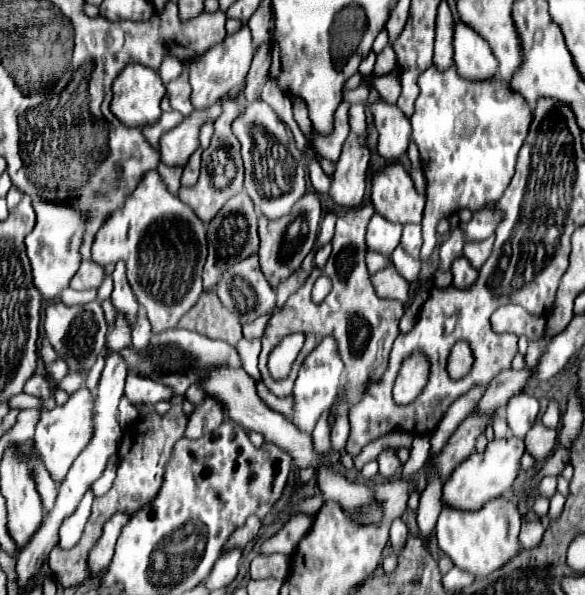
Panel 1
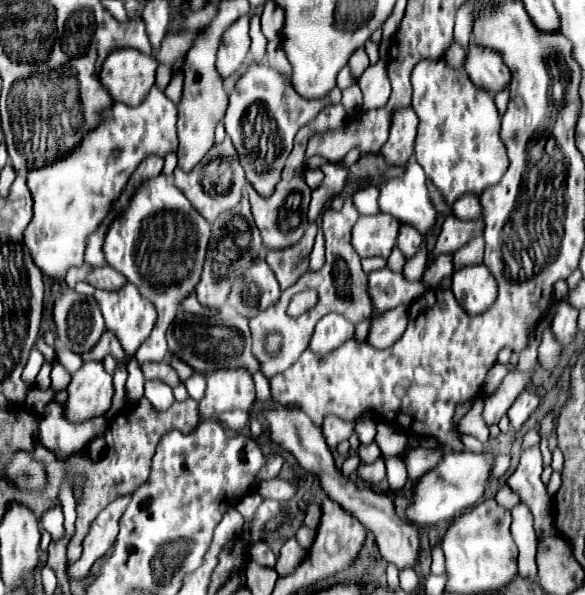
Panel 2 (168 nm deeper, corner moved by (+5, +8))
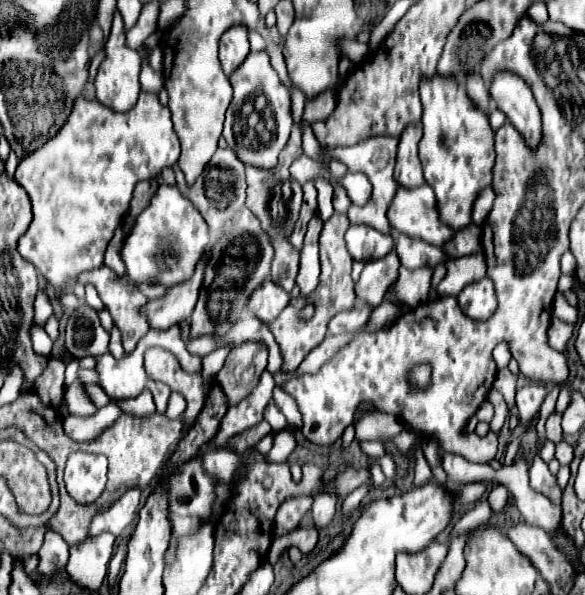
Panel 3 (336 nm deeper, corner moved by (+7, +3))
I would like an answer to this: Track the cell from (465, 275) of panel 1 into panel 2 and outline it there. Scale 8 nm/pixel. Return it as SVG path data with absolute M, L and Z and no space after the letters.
M465 266L453 274L455 298L469 314L481 314L497 298L497 282L487 266Z

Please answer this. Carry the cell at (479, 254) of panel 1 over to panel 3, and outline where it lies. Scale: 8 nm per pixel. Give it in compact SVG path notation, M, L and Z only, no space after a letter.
M479 251L475 255L467 255L467 257L457 257L457 259L449 261L447 263L447 275L437 285L439 297L445 297L445 295L457 297L465 285L483 279L485 271L487 271L487 265L485 265L483 251Z

